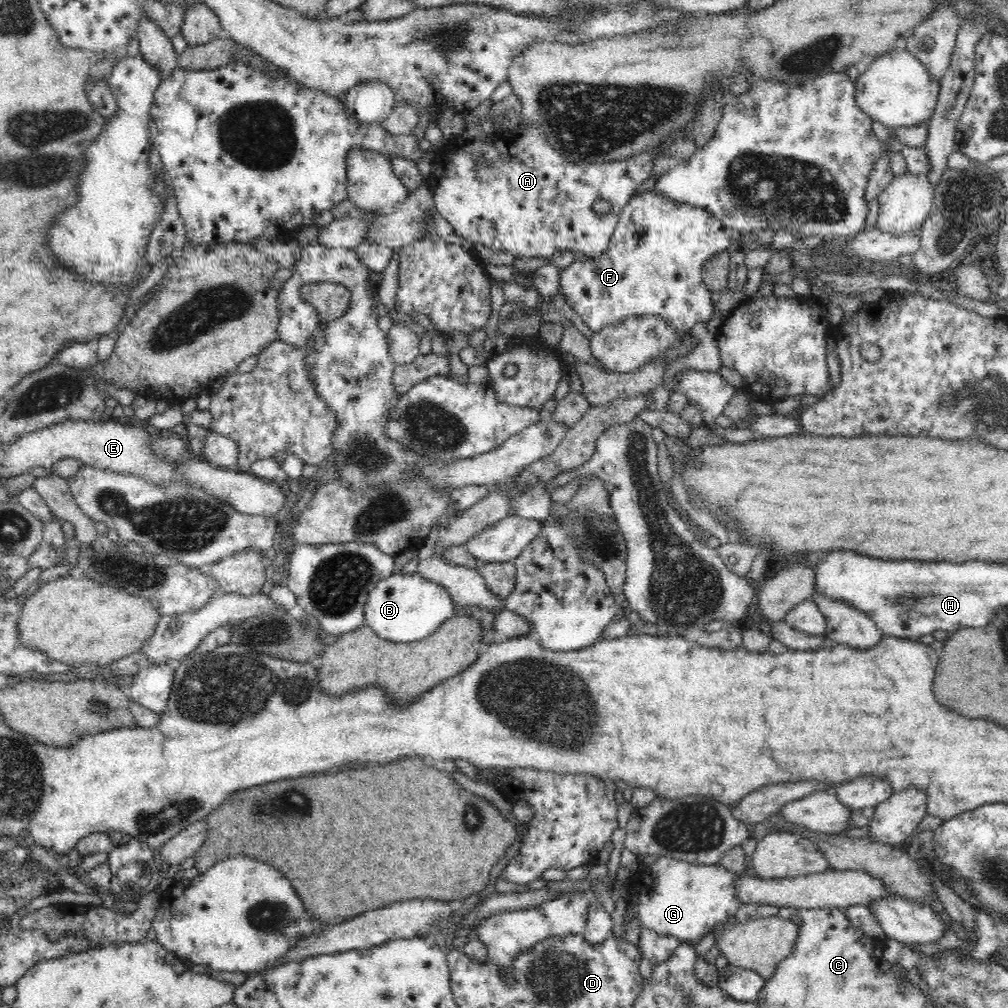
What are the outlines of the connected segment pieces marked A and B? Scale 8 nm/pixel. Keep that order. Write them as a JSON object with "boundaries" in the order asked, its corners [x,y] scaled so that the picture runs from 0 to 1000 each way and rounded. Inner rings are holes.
{"boundaries":[[[[485,115],[477,121],[476,125],[472,127],[461,128],[456,134],[449,135],[442,139],[435,152],[433,152],[432,159],[429,164],[429,172],[423,178],[423,184],[426,185],[431,191],[431,202],[432,208],[438,214],[450,227],[450,231],[454,233],[457,237],[464,238],[465,240],[480,242],[484,246],[489,246],[490,248],[496,248],[496,250],[504,250],[508,252],[511,256],[514,255],[540,255],[541,257],[546,256],[552,248],[564,248],[571,251],[573,255],[592,255],[603,248],[606,236],[609,233],[611,224],[613,223],[613,218],[617,207],[623,199],[628,196],[628,191],[631,188],[640,180],[647,175],[646,170],[649,165],[650,156],[648,151],[641,151],[633,155],[628,155],[628,157],[619,160],[610,160],[607,162],[598,163],[581,163],[577,161],[567,162],[562,159],[562,155],[558,155],[556,151],[552,151],[549,145],[545,144],[544,138],[541,133],[531,127],[531,125],[520,125],[517,123],[511,129],[500,130],[491,129],[488,125],[488,120]],[[599,197],[606,200],[607,205],[603,212],[590,212],[587,210],[586,204],[592,198]]],[[[415,567],[389,569],[379,574],[366,587],[362,597],[362,620],[386,637],[413,637],[433,628],[436,621],[453,611],[445,587],[433,577],[423,575]]]]}

